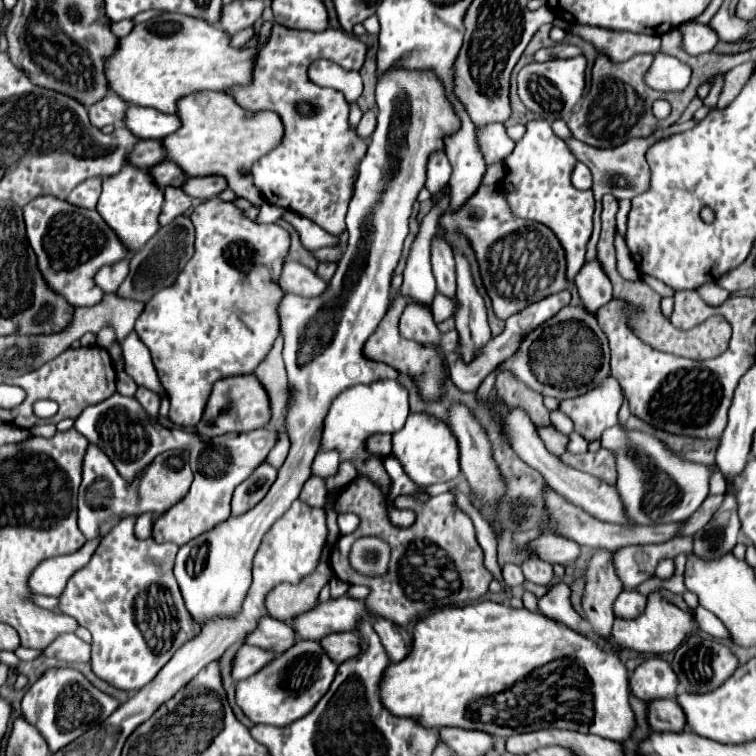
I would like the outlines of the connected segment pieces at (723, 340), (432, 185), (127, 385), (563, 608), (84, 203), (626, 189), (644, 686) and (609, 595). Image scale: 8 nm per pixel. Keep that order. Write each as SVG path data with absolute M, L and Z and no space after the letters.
M610 277L610 281L614 285L614 295L616 297L626 299L632 305L642 307L642 313L632 321L632 327L654 349L660 349L660 351L666 351L666 353L674 353L674 355L680 355L680 357L690 357L690 359L712 359L712 357L724 353L724 349L728 349L730 325L722 317L714 315L714 317L706 319L702 325L694 327L694 333L680 331L670 323L668 317L662 315L662 311L660 311L662 297L656 291L652 291L644 281L626 281L624 277Z
M434 151L428 159L428 179L426 187L434 195L448 183L448 177L452 173L452 167L448 163L448 157L444 157L444 151Z
M120 371L118 377L116 377L116 389L118 389L122 395L134 395L136 389L138 389L138 385L134 383L134 379L132 379L128 373Z
M556 583L548 589L548 593L538 601L538 611L552 617L554 621L562 621L562 625L568 625L570 629L580 629L580 615L570 605L570 591L566 583Z
M100 177L86 179L68 195L68 201L74 203L74 205L80 205L80 207L96 209L96 203L98 203L98 197L100 197L100 185L102 185Z
M688 121L688 123L678 123L678 125L672 125L668 129L658 129L656 133L652 133L652 137L646 137L646 139L632 139L632 141L626 141L624 145L620 147L612 147L612 149L596 149L596 147L590 147L590 145L584 145L582 141L566 141L568 147L572 147L572 153L576 155L576 159L580 163L584 163L590 171L592 171L592 177L594 177L594 199L596 199L596 211L600 213L600 207L602 207L602 197L606 193L612 193L614 197L622 199L620 201L620 209L618 209L618 215L616 215L616 223L618 223L618 233L624 237L626 235L626 223L628 223L628 213L630 213L630 201L628 199L634 199L636 195L642 195L648 191L650 187L650 167L648 167L648 161L646 161L646 151L650 149L650 145L658 143L660 139L664 137L670 137L670 135L676 135L680 131L688 131L692 127L696 127L698 123L696 121Z
M646 659L630 677L630 693L642 701L656 701L660 697L676 699L678 677L664 659Z
M596 549L586 571L586 589L582 597L582 607L588 615L588 623L594 633L606 637L610 635L614 611L612 605L620 591L624 589L620 577L614 569L614 551Z

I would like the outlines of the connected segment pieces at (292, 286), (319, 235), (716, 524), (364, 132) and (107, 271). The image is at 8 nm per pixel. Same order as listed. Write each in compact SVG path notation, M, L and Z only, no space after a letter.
M286 261L284 273L280 277L280 287L302 297L320 297L326 293L328 281L324 281L316 271L308 269L302 263Z
M286 211L284 213L284 219L296 227L296 231L300 233L302 245L306 249L310 249L310 251L316 251L320 247L338 247L340 245L340 239L338 237L330 235L328 231L320 231L320 227L312 219L302 217L300 213Z
M726 489L724 501L718 511L712 515L710 523L694 535L692 555L702 561L714 561L728 555L738 543L740 521L736 515L736 495Z
M368 111L368 113L362 115L362 121L360 121L356 133L358 133L358 137L368 141L372 137L374 129L376 129L376 111Z
M128 259L124 261L118 261L114 265L106 265L102 267L98 273L96 273L96 285L100 285L100 289L104 293L116 293L120 283L128 277Z

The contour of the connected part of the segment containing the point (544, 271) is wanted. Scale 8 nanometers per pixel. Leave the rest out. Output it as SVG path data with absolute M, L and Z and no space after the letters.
M482 185L460 213L444 213L440 227L448 233L460 231L472 241L486 291L500 319L508 319L528 305L572 287L566 277L566 251L552 229L538 221L516 217L504 193L494 185Z

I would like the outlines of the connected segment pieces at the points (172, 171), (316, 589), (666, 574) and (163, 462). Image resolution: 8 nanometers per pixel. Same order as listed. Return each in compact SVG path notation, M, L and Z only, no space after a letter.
M162 161L160 165L152 167L152 177L156 177L156 181L160 181L160 185L176 185L182 187L184 181L188 179L188 175L172 161Z
M324 549L322 561L312 573L306 577L302 585L278 585L274 589L272 601L268 601L268 613L280 621L292 623L298 615L312 611L318 605L320 589L330 581L332 569L328 565L328 549Z
M662 559L660 563L658 563L658 569L656 569L656 577L658 579L662 579L662 581L666 581L666 579L670 579L670 577L674 577L674 559Z
M88 445L82 463L82 485L78 493L78 527L86 535L86 539L94 539L98 535L106 535L122 517L126 515L142 515L146 511L160 515L174 507L178 501L184 499L192 483L192 471L188 465L186 451L168 451L160 453L144 473L136 479L134 485L128 485L120 473L116 471L114 463L108 459L104 451L96 445Z

